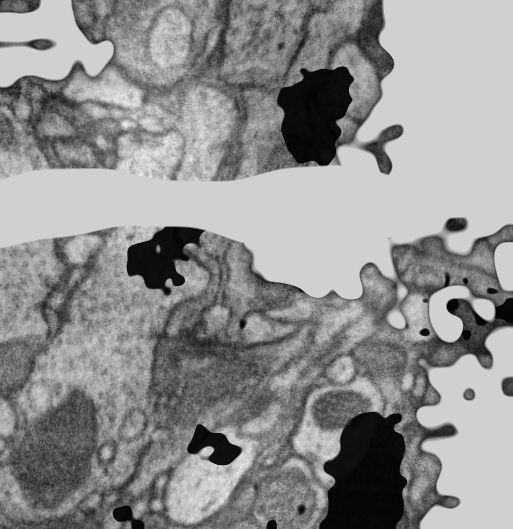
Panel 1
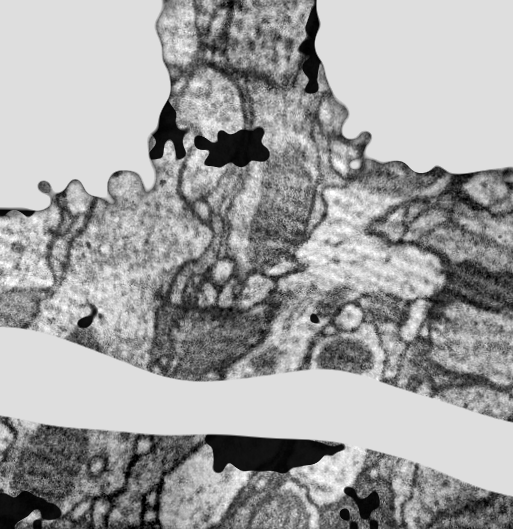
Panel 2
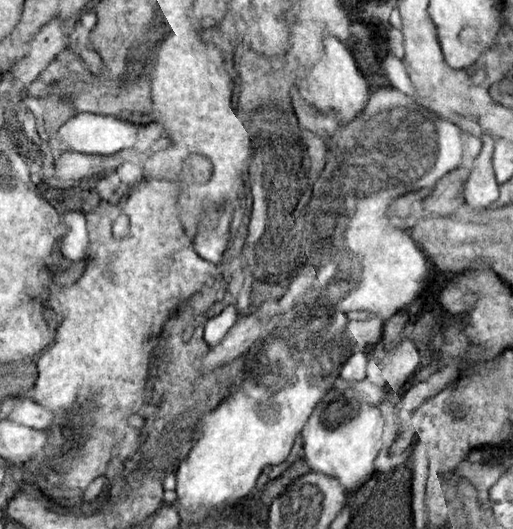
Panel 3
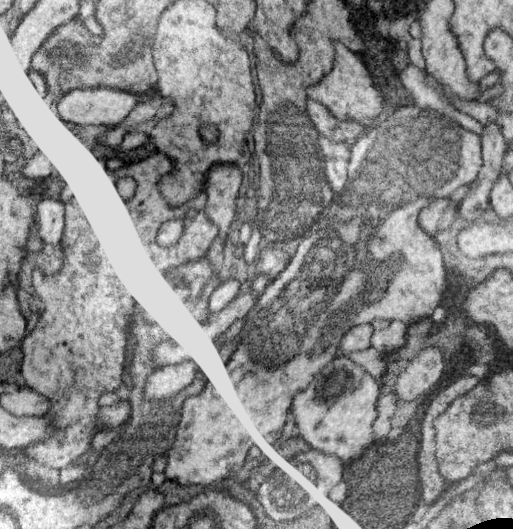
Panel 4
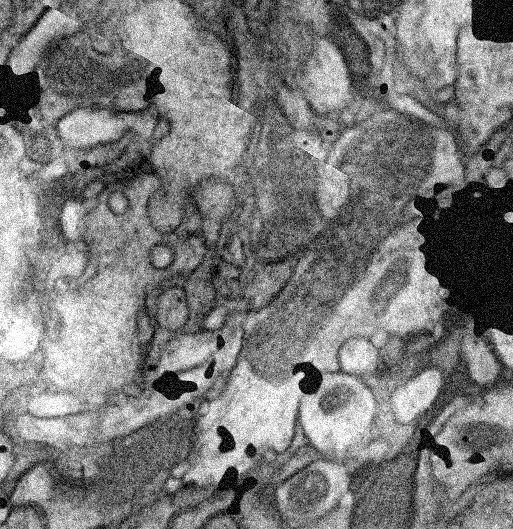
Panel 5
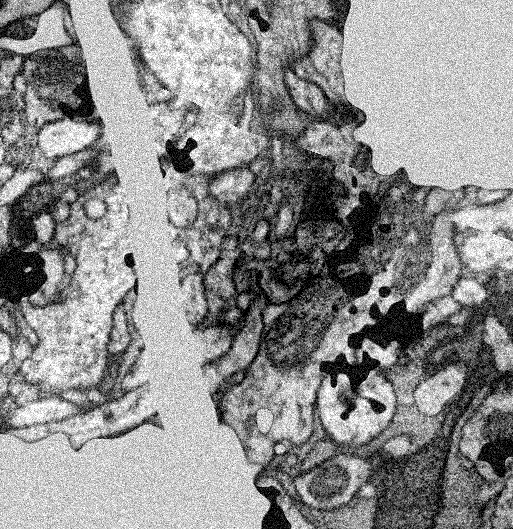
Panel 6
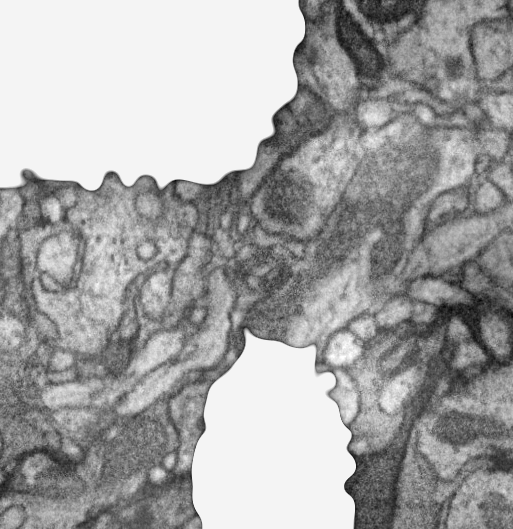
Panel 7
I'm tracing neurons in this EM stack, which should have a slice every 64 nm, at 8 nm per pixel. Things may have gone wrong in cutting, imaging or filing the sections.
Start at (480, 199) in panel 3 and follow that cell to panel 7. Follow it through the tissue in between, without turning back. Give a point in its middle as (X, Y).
(489, 197)

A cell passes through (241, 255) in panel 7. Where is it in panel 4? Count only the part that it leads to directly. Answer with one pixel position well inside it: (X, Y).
(271, 262)

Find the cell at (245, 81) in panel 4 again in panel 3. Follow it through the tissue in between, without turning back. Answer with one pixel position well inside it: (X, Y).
(206, 115)

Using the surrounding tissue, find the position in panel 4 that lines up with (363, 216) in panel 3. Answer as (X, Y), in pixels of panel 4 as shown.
(386, 226)

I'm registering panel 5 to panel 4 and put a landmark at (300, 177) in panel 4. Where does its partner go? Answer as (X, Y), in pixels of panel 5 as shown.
(298, 196)

